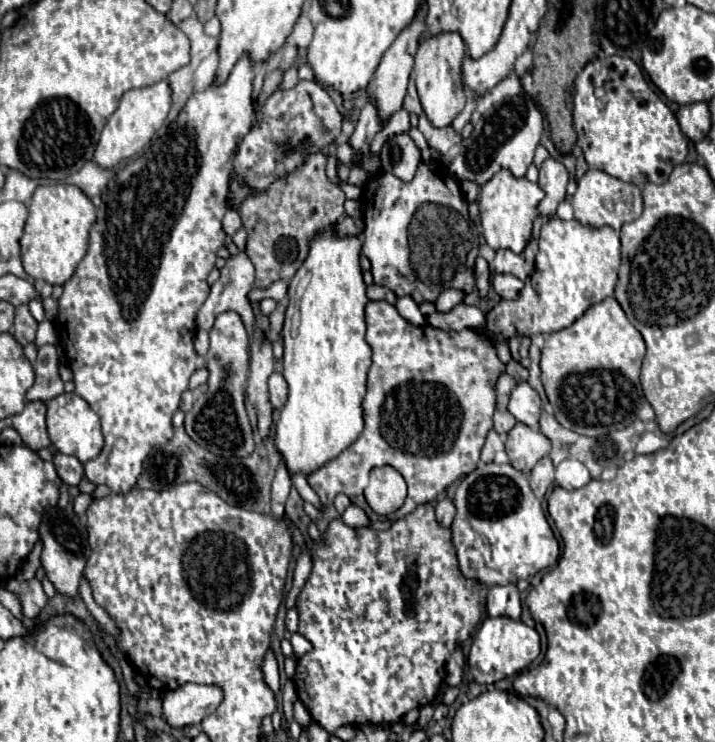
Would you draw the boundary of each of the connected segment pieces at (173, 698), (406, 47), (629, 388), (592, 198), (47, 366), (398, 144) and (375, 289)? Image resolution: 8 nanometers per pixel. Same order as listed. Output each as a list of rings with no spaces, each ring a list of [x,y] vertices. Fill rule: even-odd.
[[[187,683],[163,697],[163,715],[169,725],[199,725],[203,717],[211,715],[223,701],[223,689],[217,685]]]
[[[423,1],[419,5],[419,11],[417,11],[415,19],[399,33],[395,43],[385,51],[385,55],[383,55],[377,71],[375,71],[375,77],[367,87],[367,95],[377,97],[377,105],[381,105],[381,117],[385,117],[385,121],[397,109],[401,109],[401,105],[403,105],[403,97],[405,97],[405,91],[407,91],[407,81],[409,81],[409,75],[411,75],[411,69],[413,69],[413,59],[415,59],[415,53],[417,53],[417,45],[419,45],[419,37],[427,29],[425,27],[425,17],[427,17],[427,3]]]
[[[607,297],[605,301],[589,307],[587,313],[583,313],[571,327],[549,333],[541,349],[541,383],[545,387],[549,403],[555,409],[555,419],[563,427],[589,437],[599,437],[607,431],[631,425],[637,417],[637,411],[645,403],[639,383],[643,357],[645,341],[641,333],[629,323],[615,297]]]
[[[589,169],[577,181],[577,191],[571,199],[571,205],[575,209],[575,219],[581,221],[583,225],[591,225],[591,227],[609,225],[615,231],[619,231],[623,223],[629,223],[643,213],[641,189],[633,183],[625,183],[621,179],[615,179],[599,169]]]
[[[55,345],[39,347],[33,369],[35,369],[35,383],[27,391],[27,401],[49,401],[63,393],[63,381],[59,377],[59,361]]]
[[[401,133],[401,135],[389,137],[383,143],[379,159],[381,159],[383,171],[389,171],[403,181],[411,181],[421,161],[421,151],[417,149],[417,145],[407,133]]]
[[[369,285],[369,287],[367,287],[367,297],[369,297],[371,301],[381,301],[381,299],[385,299],[385,301],[391,301],[391,303],[393,303],[393,299],[395,299],[395,295],[393,295],[387,287],[383,287],[383,285]]]

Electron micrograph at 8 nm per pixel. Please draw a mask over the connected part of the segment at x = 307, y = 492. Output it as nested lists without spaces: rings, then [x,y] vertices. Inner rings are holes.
[[[294,474],[291,480],[305,502],[313,504],[319,511],[322,509],[322,503],[318,495],[313,491],[307,481],[307,477],[303,474]]]

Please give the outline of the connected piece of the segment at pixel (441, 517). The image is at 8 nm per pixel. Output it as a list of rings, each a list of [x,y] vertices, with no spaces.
[[[449,497],[441,499],[441,501],[435,505],[435,515],[437,515],[437,521],[439,521],[443,527],[449,527],[449,525],[453,523],[453,517],[455,517],[453,499],[449,499]]]

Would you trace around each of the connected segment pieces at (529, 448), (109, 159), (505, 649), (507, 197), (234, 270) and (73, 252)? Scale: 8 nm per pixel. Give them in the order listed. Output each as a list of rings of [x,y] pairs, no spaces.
[[[517,423],[509,431],[505,449],[511,465],[529,475],[533,465],[551,451],[551,441],[541,431],[533,431],[525,423]]]
[[[165,79],[141,87],[141,89],[129,89],[123,97],[121,103],[117,107],[117,111],[109,117],[101,139],[97,143],[95,149],[95,157],[93,161],[99,163],[101,167],[115,167],[119,161],[133,157],[135,153],[139,153],[155,135],[155,131],[163,125],[167,113],[171,107],[171,87]]]
[[[487,617],[481,623],[481,629],[477,629],[473,635],[467,665],[477,683],[495,683],[529,667],[539,651],[541,647],[537,631],[533,627],[527,627],[521,619],[515,621],[511,617]]]
[[[501,169],[495,173],[479,193],[479,209],[483,223],[483,237],[489,247],[497,249],[513,249],[513,253],[521,253],[531,239],[531,225],[539,215],[539,201],[545,197],[545,191],[527,181],[525,177],[515,177],[509,169]]]
[[[241,251],[241,253],[235,255],[235,257],[229,257],[227,263],[225,263],[225,267],[221,269],[219,281],[211,287],[211,293],[209,293],[207,301],[201,305],[201,309],[199,309],[199,313],[197,313],[197,317],[195,317],[197,329],[209,331],[211,325],[213,325],[213,319],[215,319],[219,313],[223,313],[223,311],[235,311],[235,313],[241,315],[243,325],[245,325],[245,329],[247,329],[247,333],[249,337],[251,337],[253,325],[255,325],[255,315],[253,315],[251,305],[249,305],[247,293],[253,289],[253,277],[255,277],[255,269],[253,269],[253,263],[249,261],[249,257],[247,257],[245,251]]]
[[[39,185],[33,193],[29,217],[21,237],[23,269],[35,281],[63,285],[77,269],[87,253],[89,229],[95,221],[95,207],[91,199],[75,185]]]

